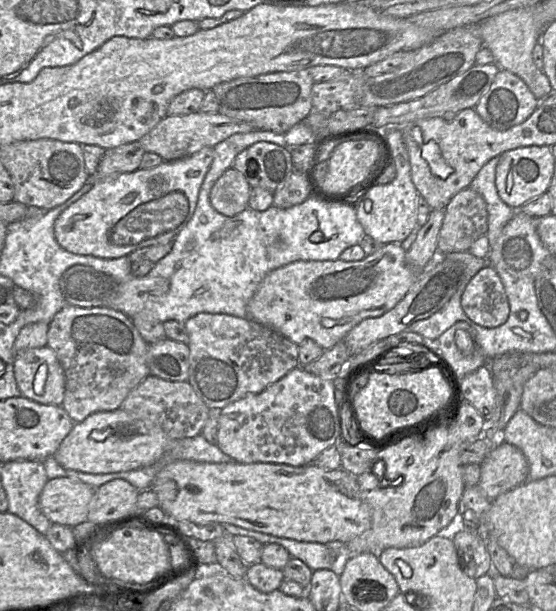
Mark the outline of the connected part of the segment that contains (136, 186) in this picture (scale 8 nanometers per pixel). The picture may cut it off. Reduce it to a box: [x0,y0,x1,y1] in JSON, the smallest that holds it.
[54,147,213,259]

